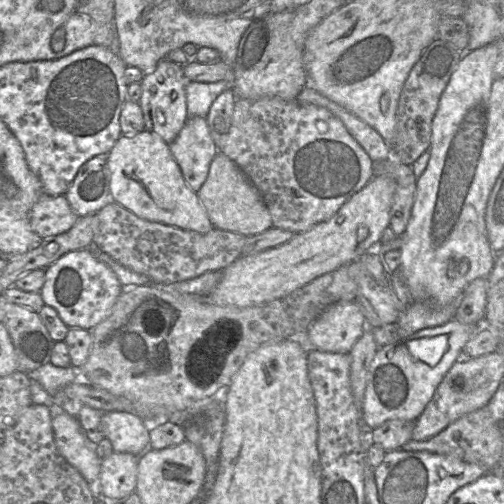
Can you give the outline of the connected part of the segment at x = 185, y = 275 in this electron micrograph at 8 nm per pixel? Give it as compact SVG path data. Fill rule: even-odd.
M110 201L97 213L98 228L93 245L130 270L146 275L152 284L168 284L201 276L209 271L224 270L242 255L247 236L213 228L207 233L178 228L172 225L148 221L138 217L115 201Z

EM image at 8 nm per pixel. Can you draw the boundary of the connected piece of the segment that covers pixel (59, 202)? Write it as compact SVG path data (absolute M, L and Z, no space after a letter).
M44 193L32 207L30 224L41 238L50 238L71 229L78 218L64 195Z

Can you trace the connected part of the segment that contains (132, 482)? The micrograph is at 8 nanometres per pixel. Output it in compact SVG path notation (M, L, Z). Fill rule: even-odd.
M113 452L101 460L101 497L105 501L124 501L135 492L137 477L138 457L130 453Z

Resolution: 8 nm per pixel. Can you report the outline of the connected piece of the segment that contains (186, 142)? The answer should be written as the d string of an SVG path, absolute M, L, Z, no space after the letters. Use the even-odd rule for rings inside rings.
M189 118L173 142L171 154L178 163L185 182L196 193L208 177L218 149L210 134L207 119Z

